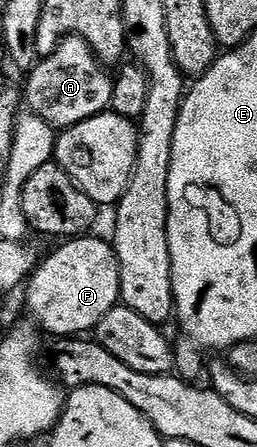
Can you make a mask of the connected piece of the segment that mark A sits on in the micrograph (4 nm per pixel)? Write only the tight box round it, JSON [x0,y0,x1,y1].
[25,36,112,130]

